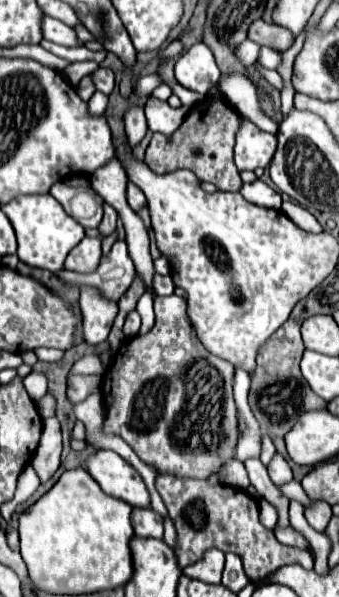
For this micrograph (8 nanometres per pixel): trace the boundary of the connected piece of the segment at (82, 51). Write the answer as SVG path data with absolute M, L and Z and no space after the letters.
M47 39L41 41L41 47L51 51L57 57L67 59L69 63L75 63L75 61L95 61L95 63L101 63L105 59L105 51L95 53L95 51L89 51L87 47L63 47L63 45L55 45L55 43L47 41Z

